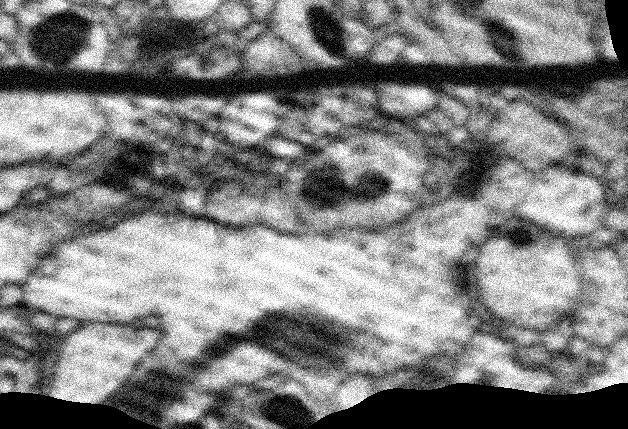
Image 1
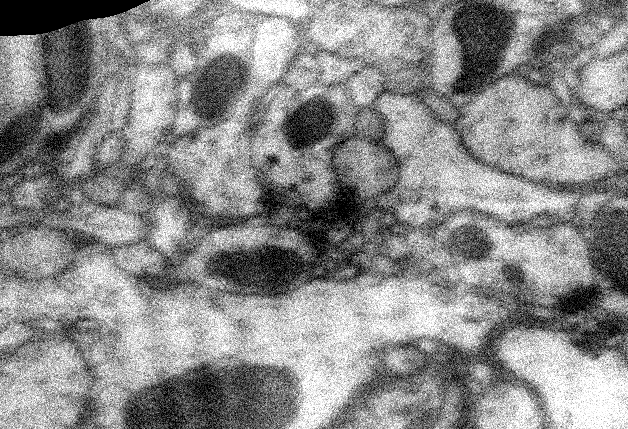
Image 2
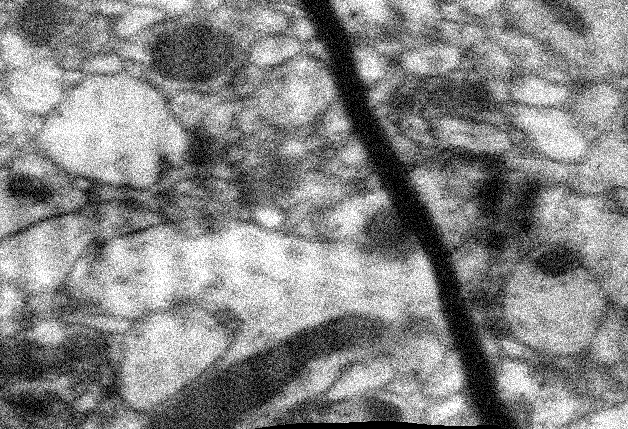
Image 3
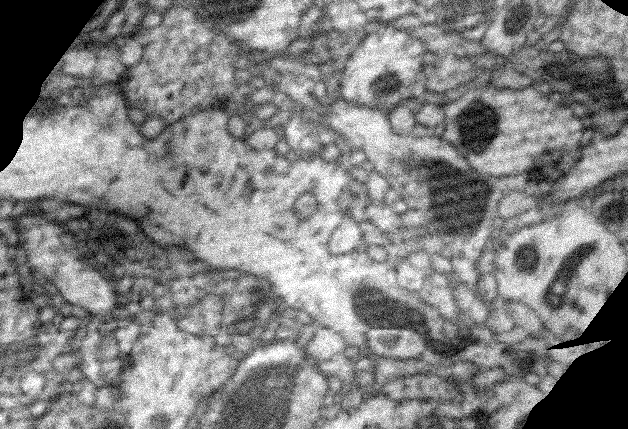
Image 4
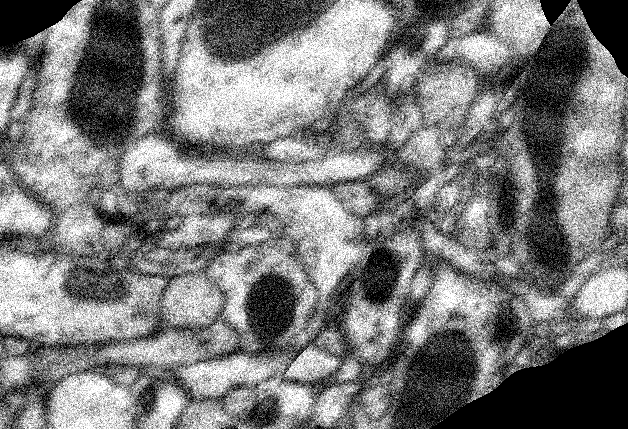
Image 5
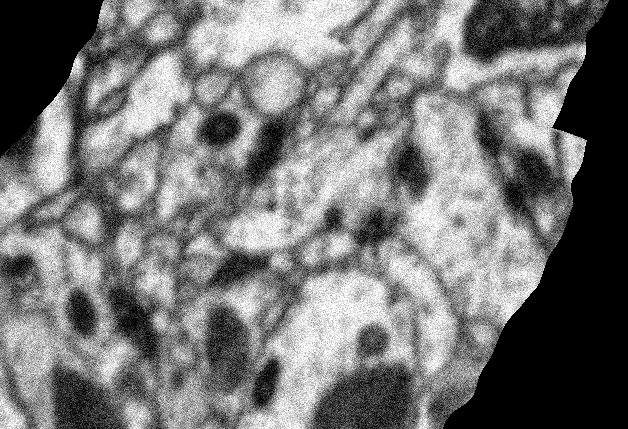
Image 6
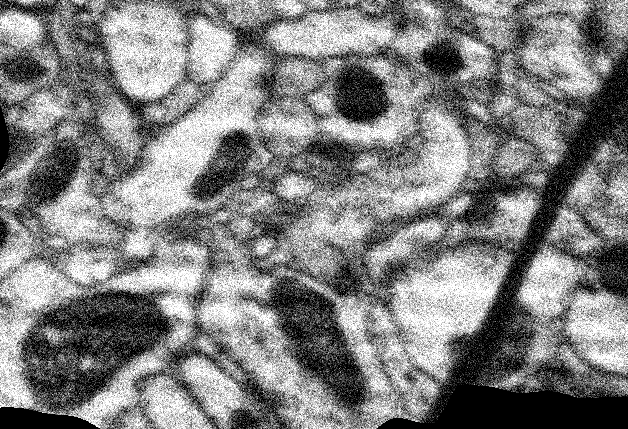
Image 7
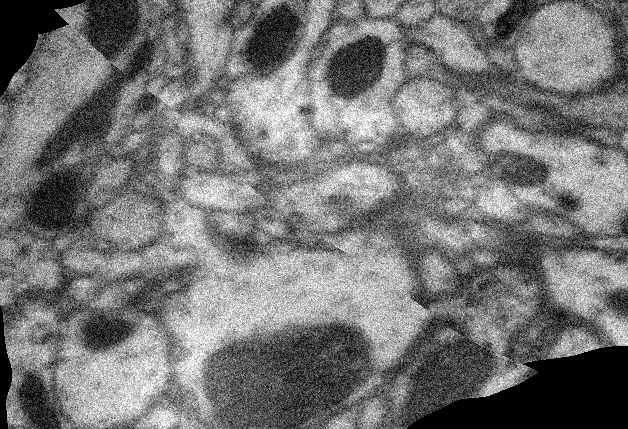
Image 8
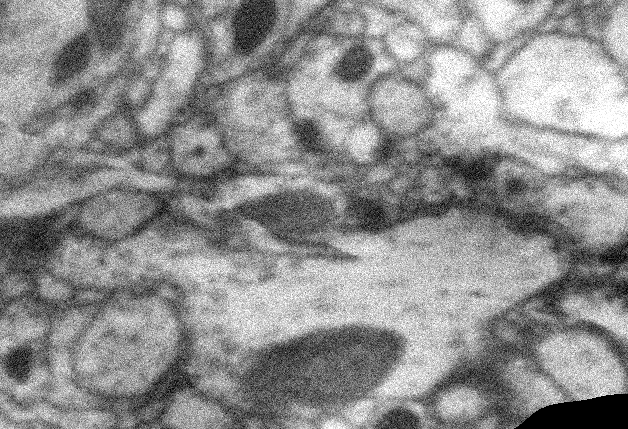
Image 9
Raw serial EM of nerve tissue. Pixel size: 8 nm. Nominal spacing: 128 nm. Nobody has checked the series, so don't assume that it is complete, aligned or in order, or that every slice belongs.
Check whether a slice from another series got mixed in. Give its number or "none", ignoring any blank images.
4

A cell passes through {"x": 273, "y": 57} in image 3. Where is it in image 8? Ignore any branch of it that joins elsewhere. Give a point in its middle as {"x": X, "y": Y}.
{"x": 420, "y": 9}

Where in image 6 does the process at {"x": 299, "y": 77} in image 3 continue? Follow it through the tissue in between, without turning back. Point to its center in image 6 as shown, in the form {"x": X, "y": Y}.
{"x": 274, "y": 82}

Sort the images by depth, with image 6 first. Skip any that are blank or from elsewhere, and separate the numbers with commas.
6, 7, 5, 8, 2, 9, 1, 3

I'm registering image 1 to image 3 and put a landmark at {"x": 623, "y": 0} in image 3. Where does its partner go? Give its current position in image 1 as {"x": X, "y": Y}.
{"x": 542, "y": 3}

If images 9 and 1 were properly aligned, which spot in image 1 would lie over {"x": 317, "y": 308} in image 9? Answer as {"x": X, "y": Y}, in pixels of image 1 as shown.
{"x": 341, "y": 284}

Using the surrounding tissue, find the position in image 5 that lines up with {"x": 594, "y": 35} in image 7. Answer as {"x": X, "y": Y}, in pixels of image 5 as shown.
{"x": 511, "y": 236}

